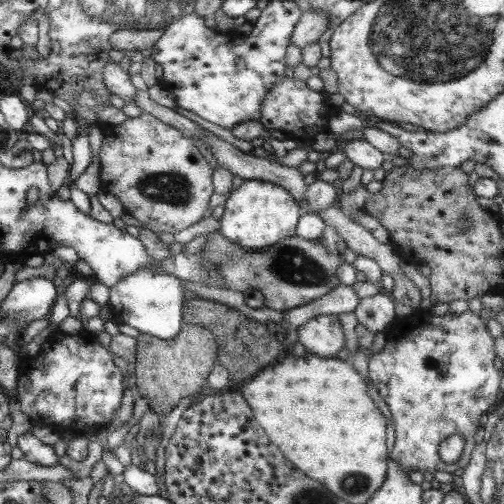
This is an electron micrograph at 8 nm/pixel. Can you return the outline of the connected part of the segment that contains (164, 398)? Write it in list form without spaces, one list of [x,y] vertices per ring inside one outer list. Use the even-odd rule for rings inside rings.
[[[181,324],[177,336],[161,340],[139,333],[136,336],[136,357],[134,362],[134,385],[139,397],[147,401],[148,409],[158,415],[167,415],[179,400],[194,396],[205,383],[216,361],[216,341],[211,331],[198,324]]]

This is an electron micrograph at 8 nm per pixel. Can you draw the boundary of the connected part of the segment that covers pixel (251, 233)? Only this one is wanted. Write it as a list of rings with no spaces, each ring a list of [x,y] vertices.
[[[243,180],[228,195],[218,221],[218,231],[229,239],[229,242],[243,250],[262,251],[269,248],[269,245],[275,245],[277,241],[295,235],[296,224],[302,212],[301,206],[283,187],[271,182]]]

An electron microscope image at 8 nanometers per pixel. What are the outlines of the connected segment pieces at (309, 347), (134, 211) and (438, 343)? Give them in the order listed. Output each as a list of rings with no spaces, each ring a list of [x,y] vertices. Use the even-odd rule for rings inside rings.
[[[317,315],[296,328],[297,342],[304,346],[306,353],[333,358],[343,346],[343,329],[339,316]]]
[[[146,113],[127,118],[119,126],[101,125],[100,130],[103,134],[99,148],[101,190],[115,197],[125,214],[166,239],[203,218],[207,198],[213,192],[213,170],[201,152],[191,146],[191,140],[175,127]]]
[[[423,310],[398,318],[368,358],[369,378],[373,378],[373,394],[391,412],[394,443],[389,458],[408,472],[449,472],[468,465],[473,436],[479,418],[495,404],[499,394],[499,370],[493,366],[493,340],[483,322],[467,310],[459,315],[433,315]],[[459,434],[465,440],[455,463],[443,463],[437,455],[439,442]]]

